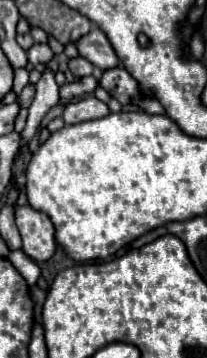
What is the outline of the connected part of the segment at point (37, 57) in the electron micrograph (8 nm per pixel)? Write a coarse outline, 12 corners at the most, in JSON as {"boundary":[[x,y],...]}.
{"boundary":[[46,43],[28,49],[32,65],[48,63],[54,53]]}

